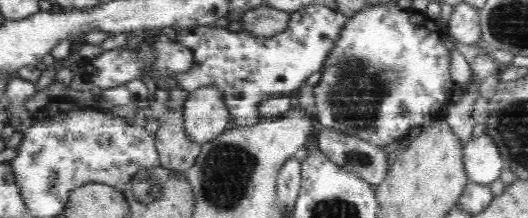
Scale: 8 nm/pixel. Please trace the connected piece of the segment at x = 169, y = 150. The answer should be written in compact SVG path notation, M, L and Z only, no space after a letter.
M149 98L148 107L138 111L146 118L152 117L158 121L159 129L153 137L160 166L183 173L195 164L201 145L188 138L184 130L183 111L173 111L167 103L156 102L155 98Z

